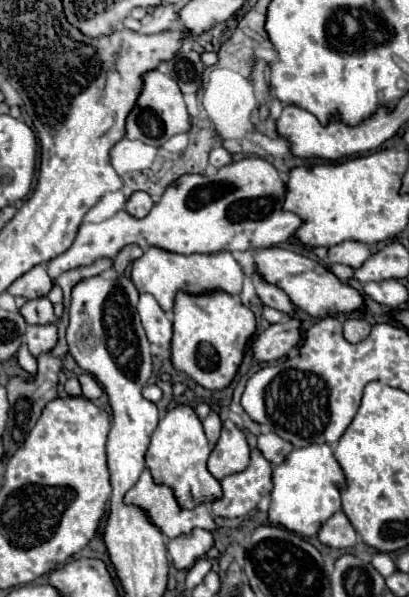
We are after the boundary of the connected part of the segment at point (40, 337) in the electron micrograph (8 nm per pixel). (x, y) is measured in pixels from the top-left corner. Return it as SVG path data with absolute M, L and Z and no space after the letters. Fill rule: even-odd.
M47 324L47 326L29 326L27 334L25 334L25 342L29 346L29 352L39 358L41 354L51 352L57 346L57 326Z

